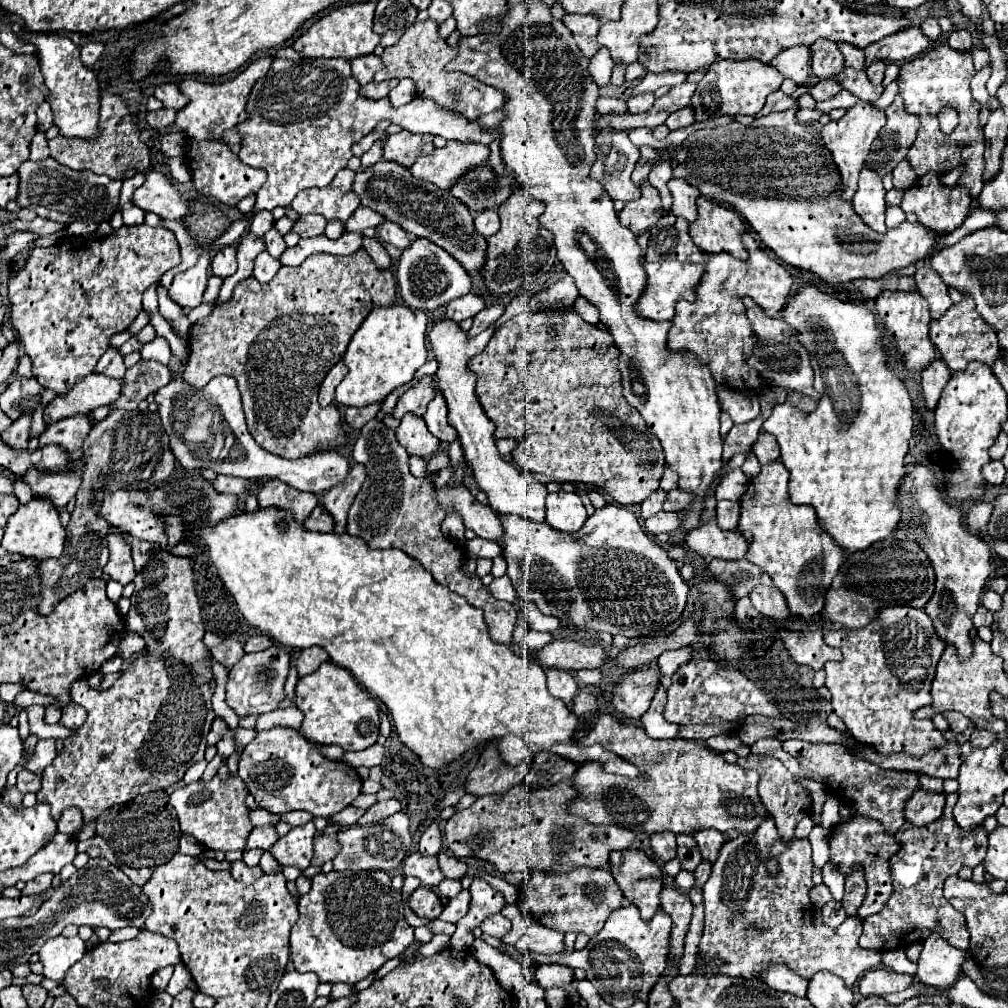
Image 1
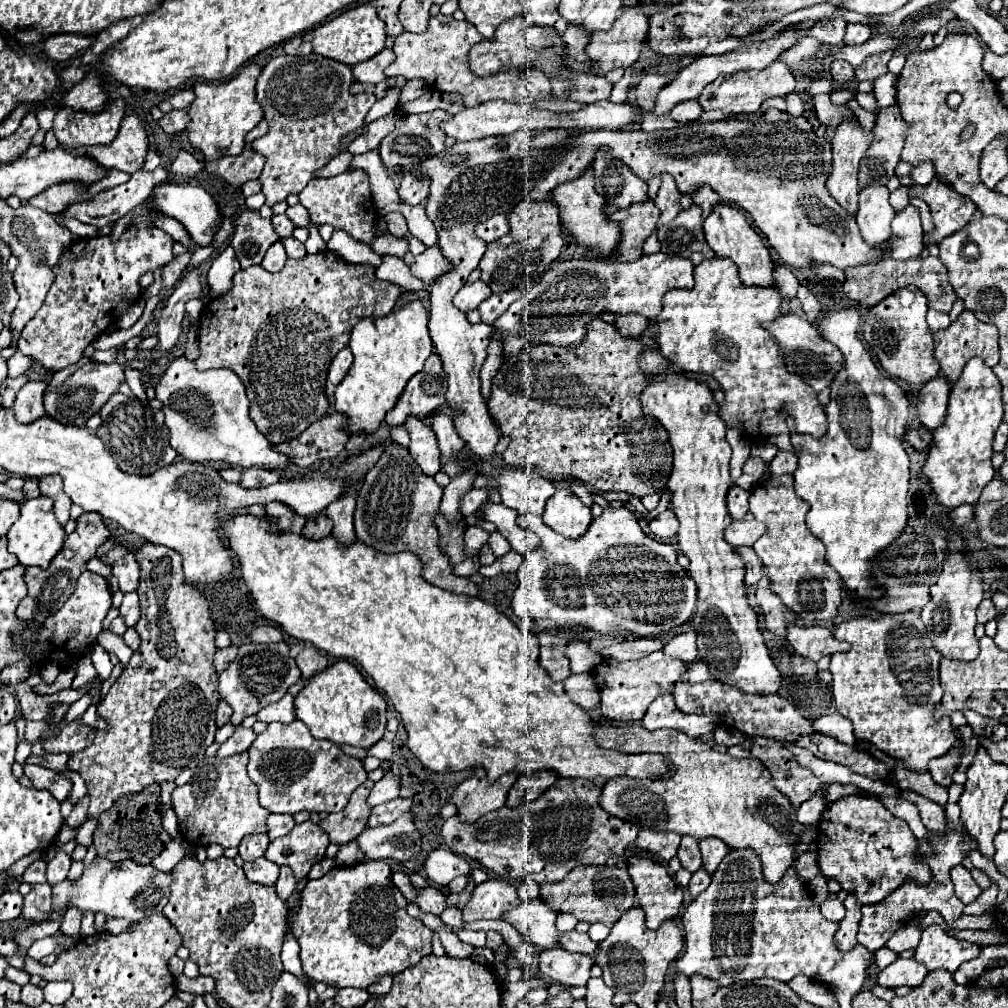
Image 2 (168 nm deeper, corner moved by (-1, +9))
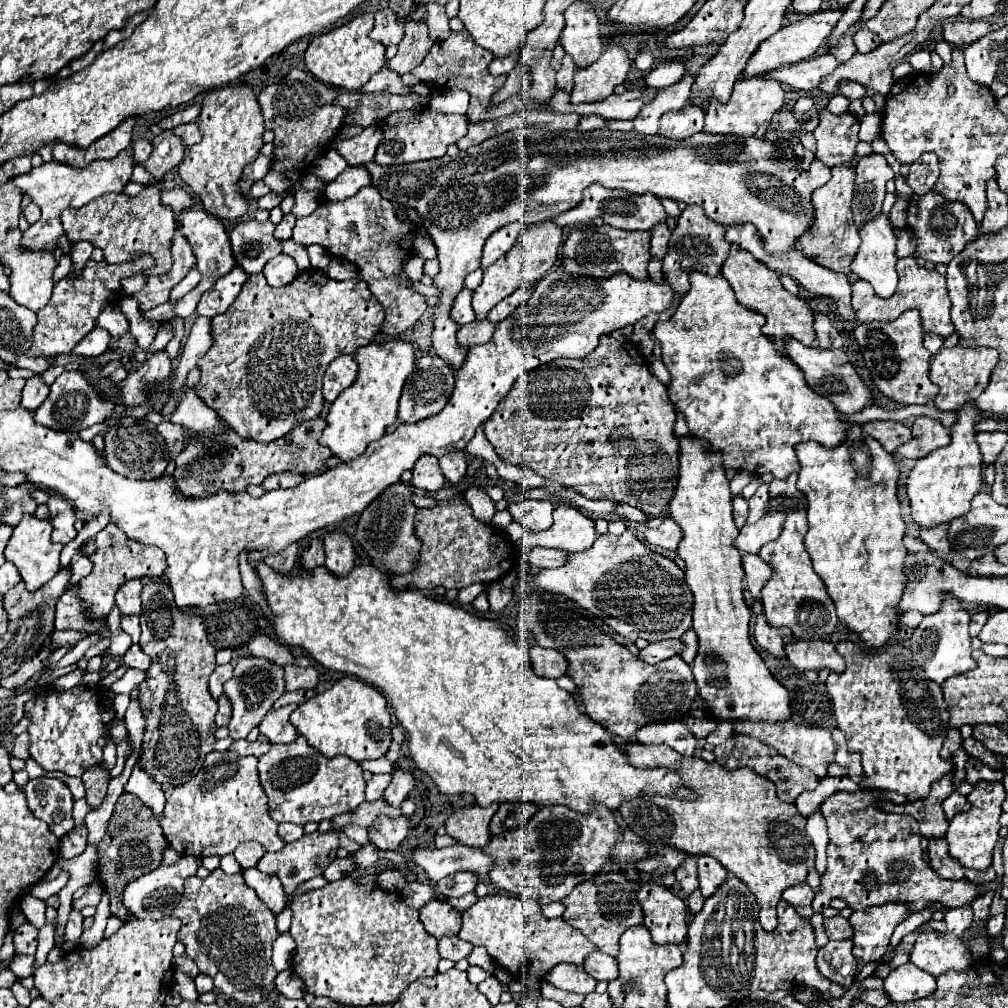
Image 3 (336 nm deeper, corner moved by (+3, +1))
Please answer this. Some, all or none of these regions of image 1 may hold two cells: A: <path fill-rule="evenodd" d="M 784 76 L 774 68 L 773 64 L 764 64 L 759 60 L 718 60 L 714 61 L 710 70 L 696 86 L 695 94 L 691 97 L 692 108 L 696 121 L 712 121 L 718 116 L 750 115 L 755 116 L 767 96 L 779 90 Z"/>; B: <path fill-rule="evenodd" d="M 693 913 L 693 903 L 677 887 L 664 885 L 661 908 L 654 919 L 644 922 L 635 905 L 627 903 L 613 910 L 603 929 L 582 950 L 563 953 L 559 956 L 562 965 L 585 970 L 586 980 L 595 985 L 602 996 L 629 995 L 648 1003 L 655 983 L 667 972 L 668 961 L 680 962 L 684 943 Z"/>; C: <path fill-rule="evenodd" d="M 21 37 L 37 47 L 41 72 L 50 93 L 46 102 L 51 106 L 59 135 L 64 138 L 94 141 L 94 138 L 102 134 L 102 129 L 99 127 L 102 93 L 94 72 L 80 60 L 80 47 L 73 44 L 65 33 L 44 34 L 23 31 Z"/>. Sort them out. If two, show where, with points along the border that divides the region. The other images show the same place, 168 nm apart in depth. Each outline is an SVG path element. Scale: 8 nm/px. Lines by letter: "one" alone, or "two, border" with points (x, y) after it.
A: one
B: two, border (659, 909), (662, 909), (671, 921), (669, 938), (669, 957), (671, 959)
C: one

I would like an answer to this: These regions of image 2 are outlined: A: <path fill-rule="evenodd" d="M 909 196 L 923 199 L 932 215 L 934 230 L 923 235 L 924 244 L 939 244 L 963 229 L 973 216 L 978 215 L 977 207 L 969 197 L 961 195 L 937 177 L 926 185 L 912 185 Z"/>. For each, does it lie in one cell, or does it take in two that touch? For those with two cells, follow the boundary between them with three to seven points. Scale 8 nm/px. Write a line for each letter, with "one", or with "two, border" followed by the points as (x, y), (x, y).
A: one

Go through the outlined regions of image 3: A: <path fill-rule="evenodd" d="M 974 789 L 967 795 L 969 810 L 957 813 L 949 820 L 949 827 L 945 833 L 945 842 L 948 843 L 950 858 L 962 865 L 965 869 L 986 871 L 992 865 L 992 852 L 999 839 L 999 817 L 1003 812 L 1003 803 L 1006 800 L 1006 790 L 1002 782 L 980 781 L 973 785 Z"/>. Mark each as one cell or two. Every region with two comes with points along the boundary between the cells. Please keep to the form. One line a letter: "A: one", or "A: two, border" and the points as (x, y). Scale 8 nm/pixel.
A: one

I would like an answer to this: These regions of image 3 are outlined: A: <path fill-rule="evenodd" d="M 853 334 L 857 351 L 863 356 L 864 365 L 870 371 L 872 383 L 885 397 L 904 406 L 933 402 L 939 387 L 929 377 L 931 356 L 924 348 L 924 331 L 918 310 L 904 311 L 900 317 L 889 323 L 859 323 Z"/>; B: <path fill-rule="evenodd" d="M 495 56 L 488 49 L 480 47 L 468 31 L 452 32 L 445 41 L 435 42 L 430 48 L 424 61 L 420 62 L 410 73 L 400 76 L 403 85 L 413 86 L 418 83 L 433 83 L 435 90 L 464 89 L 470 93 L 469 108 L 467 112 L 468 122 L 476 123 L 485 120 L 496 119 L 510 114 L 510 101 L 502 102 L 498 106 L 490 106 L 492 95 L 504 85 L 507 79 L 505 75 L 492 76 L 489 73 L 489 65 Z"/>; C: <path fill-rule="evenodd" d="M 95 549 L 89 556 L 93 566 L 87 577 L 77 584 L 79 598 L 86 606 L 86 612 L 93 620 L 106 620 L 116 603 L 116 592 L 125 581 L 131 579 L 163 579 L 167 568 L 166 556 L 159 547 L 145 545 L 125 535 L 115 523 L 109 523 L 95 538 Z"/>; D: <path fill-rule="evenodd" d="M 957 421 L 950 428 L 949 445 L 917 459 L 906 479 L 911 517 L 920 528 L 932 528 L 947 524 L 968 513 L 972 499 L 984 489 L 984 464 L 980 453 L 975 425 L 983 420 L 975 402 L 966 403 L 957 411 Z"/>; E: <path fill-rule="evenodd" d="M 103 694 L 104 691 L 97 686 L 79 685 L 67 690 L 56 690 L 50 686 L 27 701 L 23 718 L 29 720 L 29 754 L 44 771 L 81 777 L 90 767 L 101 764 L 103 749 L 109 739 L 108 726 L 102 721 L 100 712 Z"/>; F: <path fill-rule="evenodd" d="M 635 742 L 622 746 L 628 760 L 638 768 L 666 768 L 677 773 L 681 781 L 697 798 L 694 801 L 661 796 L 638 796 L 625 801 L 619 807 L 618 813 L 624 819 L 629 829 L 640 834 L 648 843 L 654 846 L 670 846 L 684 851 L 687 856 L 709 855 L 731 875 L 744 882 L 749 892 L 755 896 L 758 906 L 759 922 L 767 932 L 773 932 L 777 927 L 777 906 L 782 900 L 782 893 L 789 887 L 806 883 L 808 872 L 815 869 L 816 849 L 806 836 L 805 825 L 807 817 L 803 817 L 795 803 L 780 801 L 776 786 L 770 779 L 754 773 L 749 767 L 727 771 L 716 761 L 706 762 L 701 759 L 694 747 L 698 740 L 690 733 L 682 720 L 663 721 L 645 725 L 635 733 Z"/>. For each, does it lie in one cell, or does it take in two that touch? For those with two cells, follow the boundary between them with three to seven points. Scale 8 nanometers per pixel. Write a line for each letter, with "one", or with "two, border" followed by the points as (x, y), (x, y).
A: one
B: one
C: one
D: one
E: one
F: two, border (635, 742), (666, 744), (681, 754), (696, 754)

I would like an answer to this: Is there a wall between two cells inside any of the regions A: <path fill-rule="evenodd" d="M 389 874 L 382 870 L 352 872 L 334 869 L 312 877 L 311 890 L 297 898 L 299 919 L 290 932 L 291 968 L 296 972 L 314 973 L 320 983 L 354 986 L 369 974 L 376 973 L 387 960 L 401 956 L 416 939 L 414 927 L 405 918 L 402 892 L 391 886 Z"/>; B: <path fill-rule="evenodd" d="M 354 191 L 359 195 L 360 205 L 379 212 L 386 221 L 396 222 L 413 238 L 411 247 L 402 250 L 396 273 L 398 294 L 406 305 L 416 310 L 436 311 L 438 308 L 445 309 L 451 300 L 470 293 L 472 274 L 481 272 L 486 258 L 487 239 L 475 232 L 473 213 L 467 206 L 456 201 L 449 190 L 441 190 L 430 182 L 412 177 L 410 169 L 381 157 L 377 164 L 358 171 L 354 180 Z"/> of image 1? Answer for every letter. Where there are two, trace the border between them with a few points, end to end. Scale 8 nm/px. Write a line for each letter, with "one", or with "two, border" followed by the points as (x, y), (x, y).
A: one
B: two, border (413, 238), (425, 237), (433, 241), (448, 251), (471, 274)

